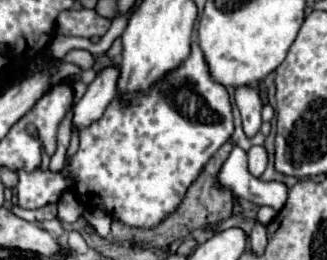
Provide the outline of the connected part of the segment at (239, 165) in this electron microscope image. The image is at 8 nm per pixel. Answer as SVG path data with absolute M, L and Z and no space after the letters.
M234 146L224 162L218 180L224 188L230 188L236 198L244 198L256 206L270 206L280 210L288 198L288 186L282 182L264 182L254 178L246 166L246 152Z

